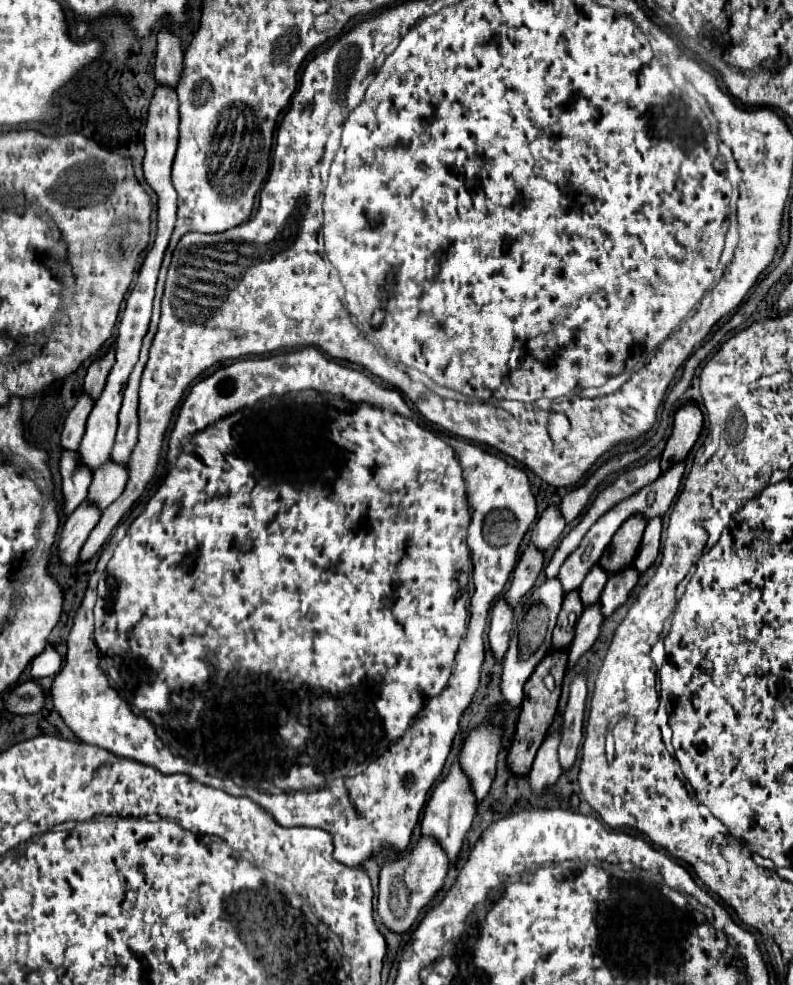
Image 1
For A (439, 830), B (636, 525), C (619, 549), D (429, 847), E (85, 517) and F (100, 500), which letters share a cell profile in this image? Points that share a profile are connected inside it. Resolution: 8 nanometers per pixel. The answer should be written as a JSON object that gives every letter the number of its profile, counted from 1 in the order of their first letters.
{"A":1,"B":2,"C":2,"D":3,"E":4,"F":5}

